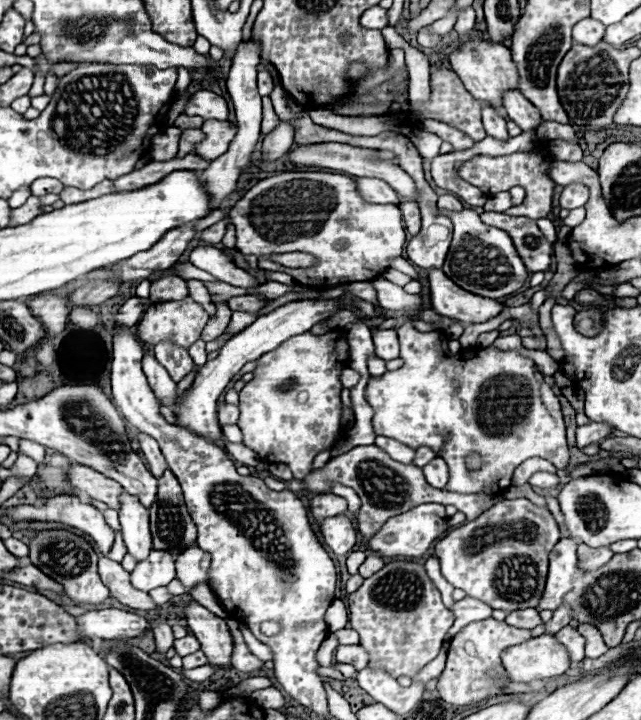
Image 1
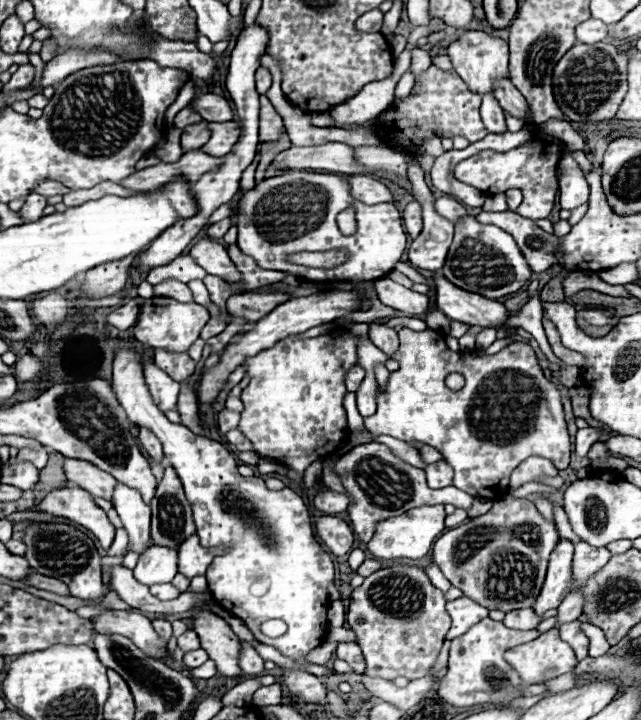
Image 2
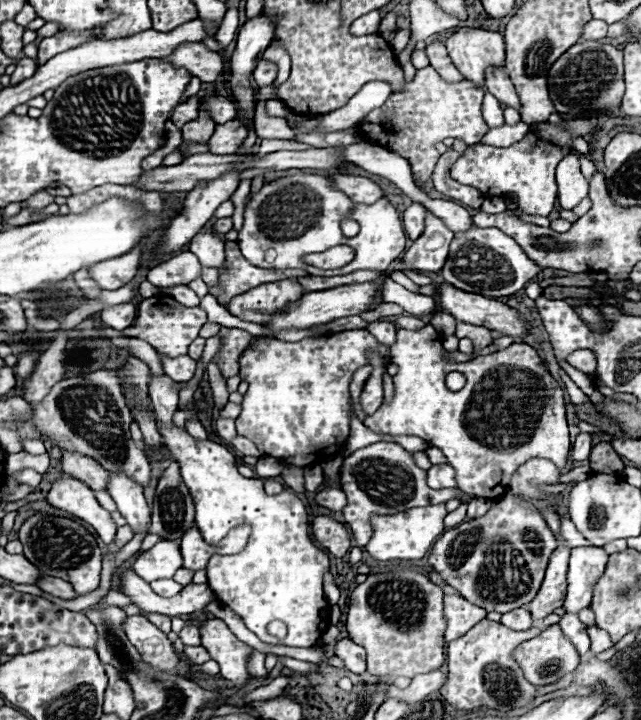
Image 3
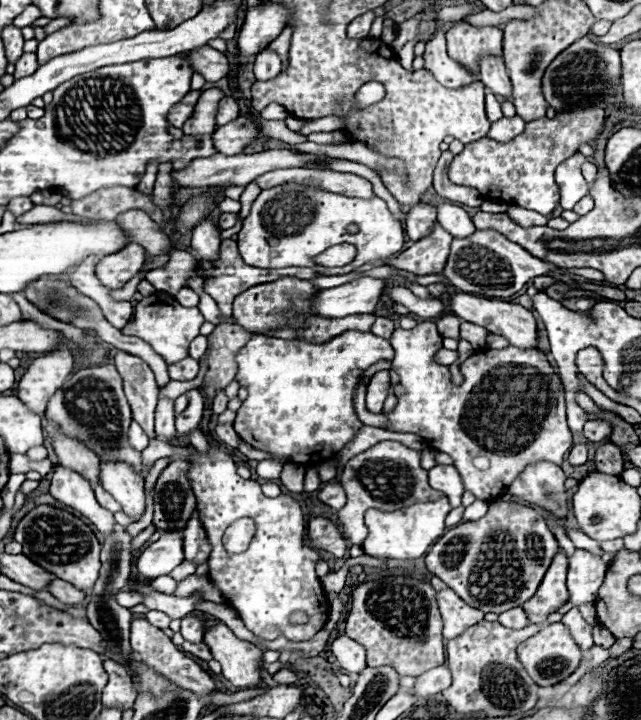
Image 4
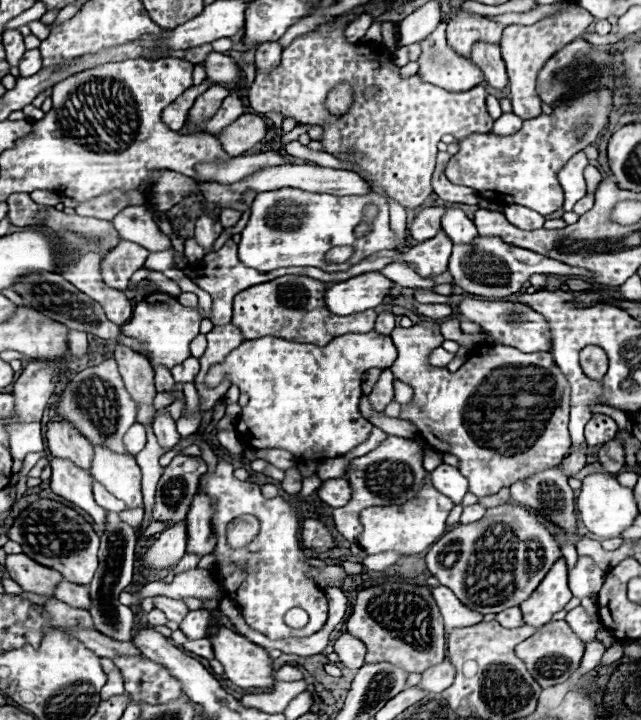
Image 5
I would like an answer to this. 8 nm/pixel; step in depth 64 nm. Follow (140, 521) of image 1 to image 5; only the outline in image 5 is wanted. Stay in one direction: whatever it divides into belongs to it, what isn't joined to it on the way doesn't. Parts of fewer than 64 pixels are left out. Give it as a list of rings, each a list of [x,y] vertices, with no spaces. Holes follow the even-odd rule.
[[[92,444],[92,476],[106,486],[116,498],[124,500],[128,508],[142,506],[140,468],[130,454],[116,454],[102,444]]]

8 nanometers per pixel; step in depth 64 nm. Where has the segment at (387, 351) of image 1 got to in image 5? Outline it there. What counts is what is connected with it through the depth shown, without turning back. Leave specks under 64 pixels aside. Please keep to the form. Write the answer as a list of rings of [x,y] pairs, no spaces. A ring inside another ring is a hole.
[[[380,312],[374,330],[380,334],[390,334],[394,328],[396,328],[396,316],[392,312]]]

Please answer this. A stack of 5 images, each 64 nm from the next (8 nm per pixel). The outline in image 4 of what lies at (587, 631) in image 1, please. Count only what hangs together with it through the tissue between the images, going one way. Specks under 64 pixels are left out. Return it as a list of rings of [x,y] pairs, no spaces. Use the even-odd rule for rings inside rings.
[[[594,626],[592,634],[594,634],[594,644],[602,646],[602,648],[610,648],[616,642],[616,638],[606,628],[602,628],[602,626]]]

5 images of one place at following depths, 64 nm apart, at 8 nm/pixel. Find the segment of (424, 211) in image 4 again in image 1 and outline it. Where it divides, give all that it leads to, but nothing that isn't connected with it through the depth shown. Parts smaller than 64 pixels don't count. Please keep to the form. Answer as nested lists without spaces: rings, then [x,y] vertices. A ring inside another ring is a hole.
[[[406,202],[400,206],[402,210],[402,216],[404,216],[404,224],[406,224],[406,230],[414,236],[418,234],[420,230],[420,208],[416,202]]]

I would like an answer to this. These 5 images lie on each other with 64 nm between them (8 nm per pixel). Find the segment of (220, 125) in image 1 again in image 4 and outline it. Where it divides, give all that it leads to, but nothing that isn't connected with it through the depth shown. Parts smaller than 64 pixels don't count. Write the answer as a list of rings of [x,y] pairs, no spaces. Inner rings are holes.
[[[240,116],[234,122],[214,130],[212,140],[220,154],[234,156],[242,154],[248,144],[252,144],[260,134],[260,124],[252,116]]]

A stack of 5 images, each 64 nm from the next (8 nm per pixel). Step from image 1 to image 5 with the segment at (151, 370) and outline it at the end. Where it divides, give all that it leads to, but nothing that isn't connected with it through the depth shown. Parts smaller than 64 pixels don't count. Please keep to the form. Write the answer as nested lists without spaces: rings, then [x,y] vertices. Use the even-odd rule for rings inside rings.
[[[168,414],[158,416],[158,418],[154,420],[152,428],[154,428],[154,434],[156,434],[156,438],[158,438],[158,444],[160,444],[164,450],[174,448],[174,446],[180,442],[180,438],[182,438],[182,436],[178,434],[178,430],[176,430],[176,422],[174,422]]]

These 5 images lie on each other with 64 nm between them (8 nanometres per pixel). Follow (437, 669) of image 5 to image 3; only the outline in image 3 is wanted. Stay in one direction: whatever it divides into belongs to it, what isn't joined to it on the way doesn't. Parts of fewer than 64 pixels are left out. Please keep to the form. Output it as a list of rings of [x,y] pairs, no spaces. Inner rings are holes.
[[[438,668],[438,670],[432,670],[432,672],[428,672],[428,674],[416,676],[416,678],[412,680],[412,684],[410,684],[408,688],[404,688],[404,690],[392,686],[388,696],[390,696],[390,698],[402,698],[402,700],[408,702],[408,704],[422,702],[422,698],[438,692],[438,690],[446,684],[446,680],[448,680],[446,672],[442,672],[442,670]]]

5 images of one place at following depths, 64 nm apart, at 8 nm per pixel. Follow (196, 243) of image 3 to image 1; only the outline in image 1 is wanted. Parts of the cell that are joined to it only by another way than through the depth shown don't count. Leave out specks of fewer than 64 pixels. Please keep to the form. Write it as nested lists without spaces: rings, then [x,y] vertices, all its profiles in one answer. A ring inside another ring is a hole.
[[[210,244],[196,246],[190,252],[190,262],[194,266],[198,266],[200,270],[206,270],[214,278],[228,282],[232,286],[240,286],[240,288],[256,288],[258,286],[254,282],[254,278],[250,278],[250,274],[246,274],[242,268],[238,268],[234,264],[234,260],[218,246],[210,246]]]

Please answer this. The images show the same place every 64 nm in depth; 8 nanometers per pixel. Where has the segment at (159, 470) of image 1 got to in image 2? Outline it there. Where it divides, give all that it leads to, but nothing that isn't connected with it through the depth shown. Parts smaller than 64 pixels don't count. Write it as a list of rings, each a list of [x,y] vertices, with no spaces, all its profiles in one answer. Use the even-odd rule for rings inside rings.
[[[140,428],[138,440],[140,440],[144,452],[146,452],[154,462],[162,462],[162,456],[164,456],[164,454],[162,454],[162,444],[160,444],[160,440],[158,440],[150,430]]]

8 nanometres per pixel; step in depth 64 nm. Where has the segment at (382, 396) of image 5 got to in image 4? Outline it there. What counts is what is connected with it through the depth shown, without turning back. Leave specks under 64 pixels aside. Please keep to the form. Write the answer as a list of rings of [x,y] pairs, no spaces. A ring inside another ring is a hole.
[[[388,370],[376,372],[368,384],[366,408],[370,412],[382,412],[382,404],[388,398],[388,390],[390,390],[390,372]]]

